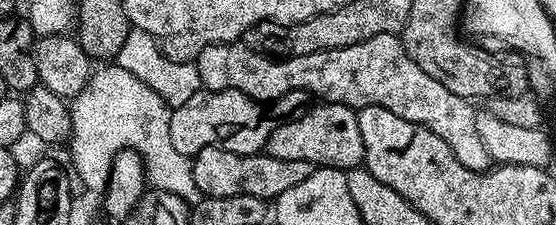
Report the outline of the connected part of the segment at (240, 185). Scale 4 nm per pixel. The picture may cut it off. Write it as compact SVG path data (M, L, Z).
M222 145L203 147L191 159L191 175L195 179L195 187L207 197L222 197L223 195L255 195L266 203L283 194L283 191L298 186L313 173L315 166L303 159L275 159L268 152L239 155Z

